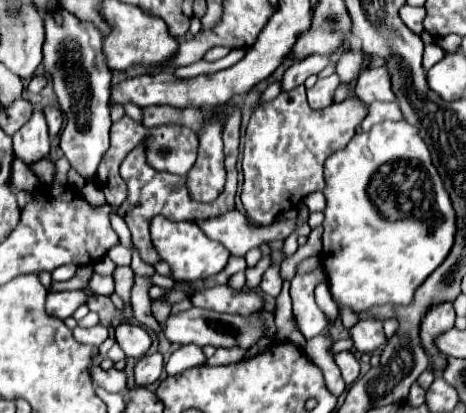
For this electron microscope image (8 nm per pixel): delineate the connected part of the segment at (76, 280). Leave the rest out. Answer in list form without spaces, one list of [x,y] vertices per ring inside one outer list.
[[[83,266],[83,268],[77,268],[75,276],[67,282],[53,282],[51,284],[51,292],[59,292],[59,290],[75,290],[75,288],[81,288],[85,290],[87,288],[87,280],[91,280],[91,274],[93,274],[93,266]]]

